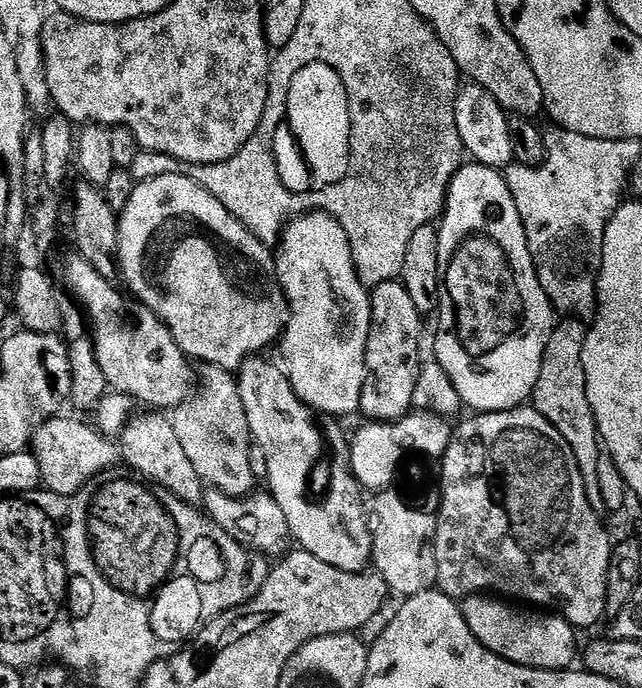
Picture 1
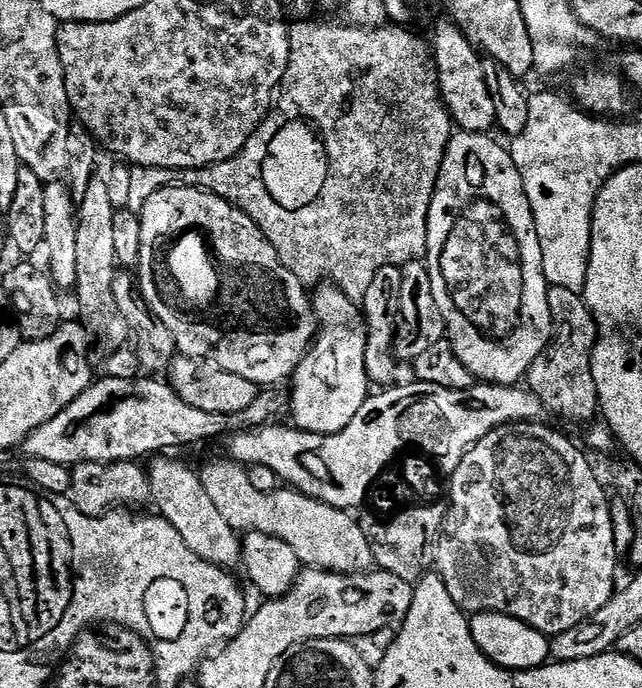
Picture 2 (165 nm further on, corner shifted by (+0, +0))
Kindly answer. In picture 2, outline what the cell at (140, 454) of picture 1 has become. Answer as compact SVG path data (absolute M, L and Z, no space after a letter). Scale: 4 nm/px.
M160 454L147 465L148 484L152 488L152 500L157 504L159 515L168 520L178 534L182 534L182 542L198 554L208 564L216 564L225 570L232 570L242 560L241 537L222 518L220 511L214 507L210 494L206 494L206 486L202 486L200 473L194 467L183 464L180 460L171 460L171 455Z

